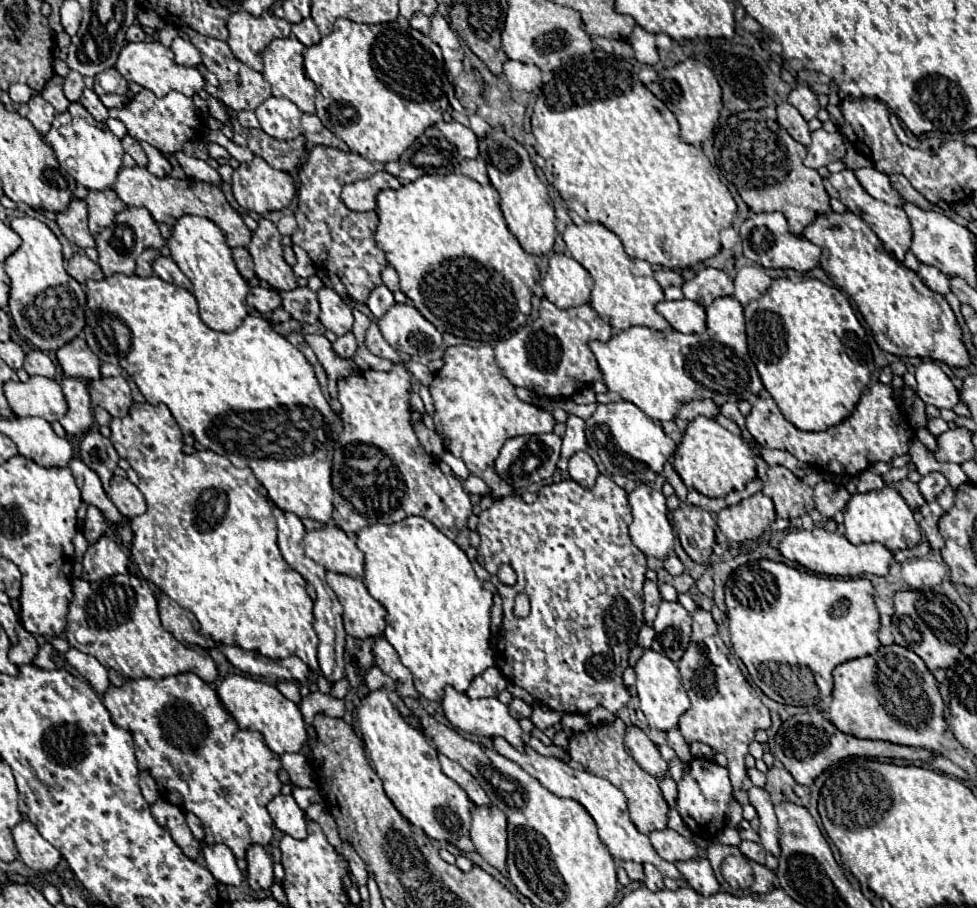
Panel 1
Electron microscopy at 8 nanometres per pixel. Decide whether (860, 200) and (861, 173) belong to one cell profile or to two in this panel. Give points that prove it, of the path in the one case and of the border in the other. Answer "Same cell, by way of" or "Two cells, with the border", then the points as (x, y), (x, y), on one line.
Two cells, with the border (854, 171), (859, 184), (873, 198), (893, 206), (902, 207)

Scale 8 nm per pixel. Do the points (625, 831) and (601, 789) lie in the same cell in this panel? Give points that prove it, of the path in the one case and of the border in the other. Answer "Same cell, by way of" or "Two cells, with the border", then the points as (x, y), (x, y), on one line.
Same cell, by way of (614, 830)

